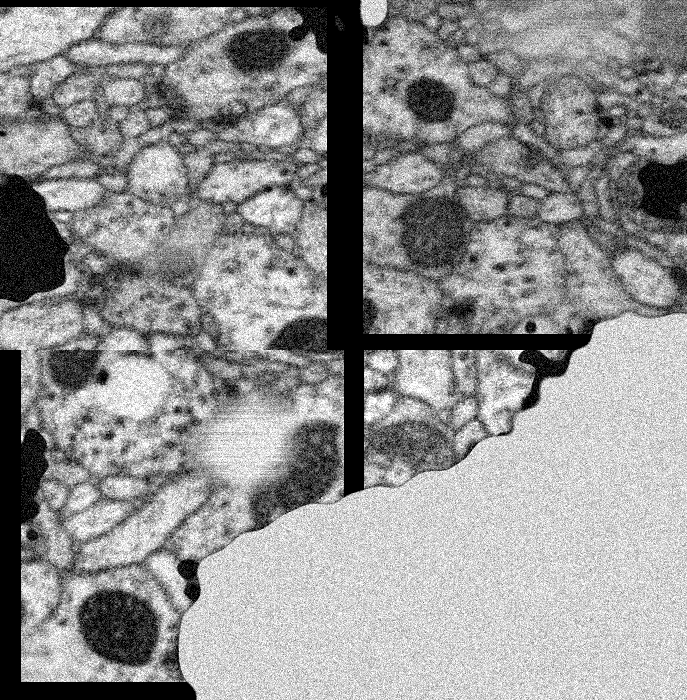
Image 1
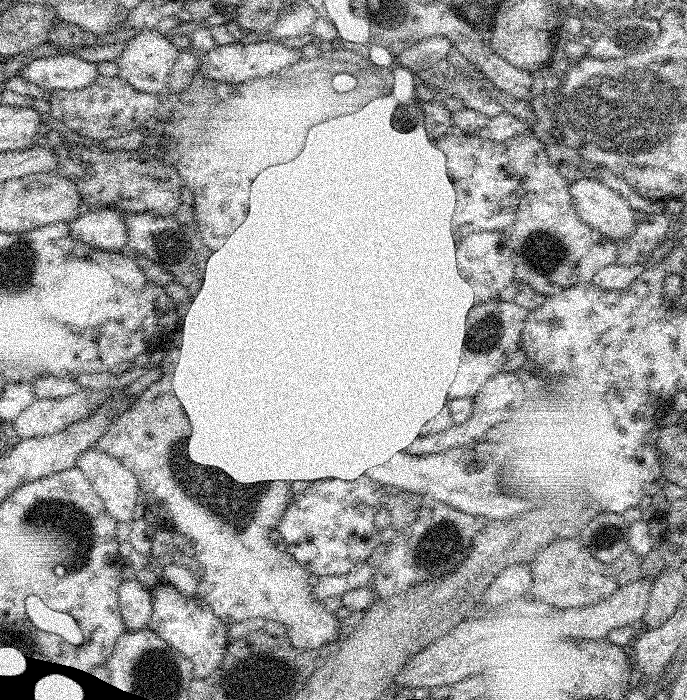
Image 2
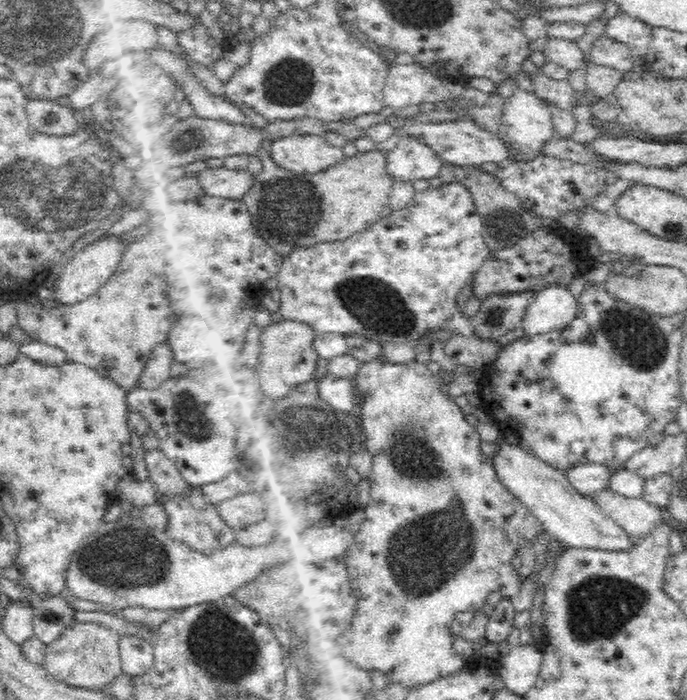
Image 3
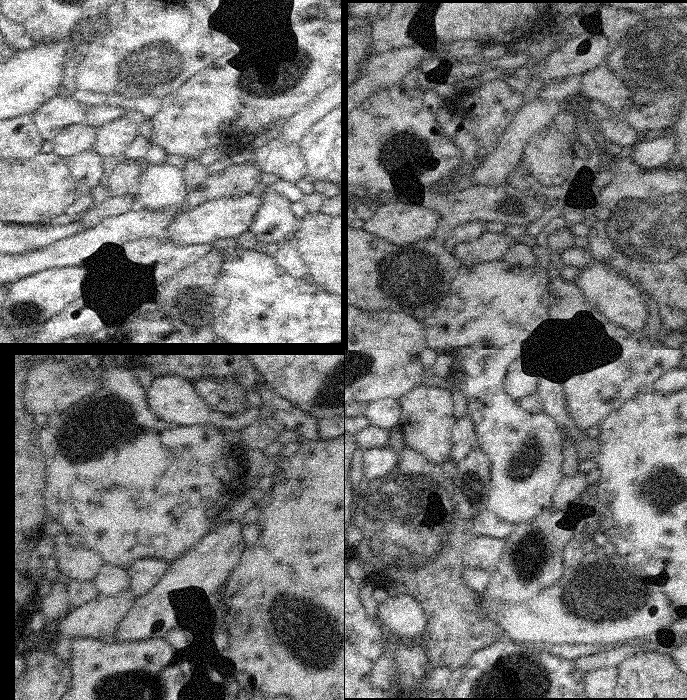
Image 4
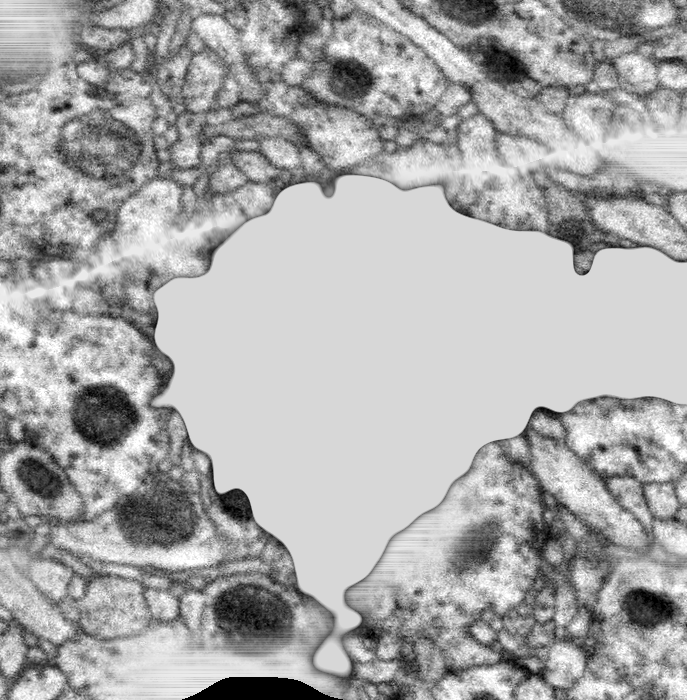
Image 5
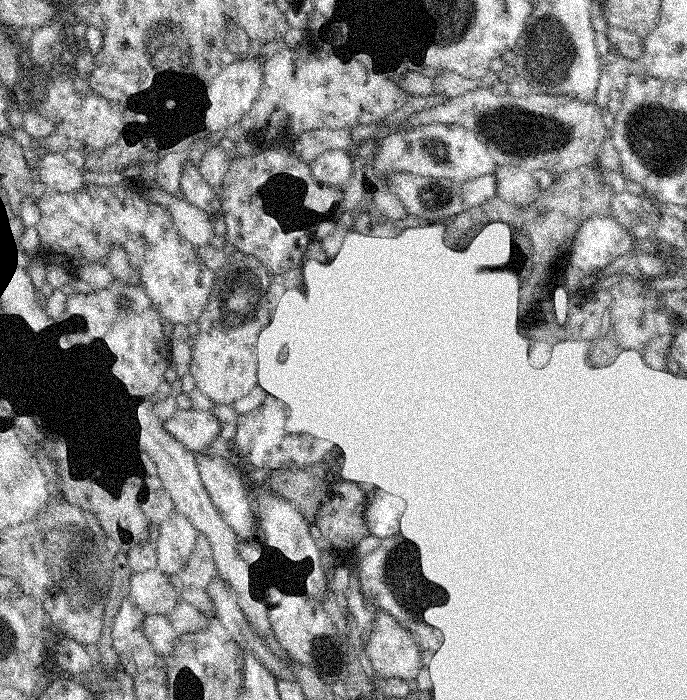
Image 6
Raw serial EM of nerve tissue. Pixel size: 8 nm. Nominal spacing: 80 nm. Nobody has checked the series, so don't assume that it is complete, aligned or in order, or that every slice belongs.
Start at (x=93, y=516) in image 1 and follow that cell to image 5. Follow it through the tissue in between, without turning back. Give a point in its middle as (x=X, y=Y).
(x=683, y=540)

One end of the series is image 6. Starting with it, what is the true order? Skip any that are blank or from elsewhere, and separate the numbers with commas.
6, 5, 4, 3, 1, 2

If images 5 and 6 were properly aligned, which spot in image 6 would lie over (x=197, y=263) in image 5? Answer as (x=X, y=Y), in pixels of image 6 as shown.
(x=297, y=117)

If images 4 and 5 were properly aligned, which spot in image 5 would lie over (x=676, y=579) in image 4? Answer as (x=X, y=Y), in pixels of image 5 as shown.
(x=89, y=501)

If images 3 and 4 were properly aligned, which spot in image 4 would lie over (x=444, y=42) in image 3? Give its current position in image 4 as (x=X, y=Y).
(x=241, y=113)

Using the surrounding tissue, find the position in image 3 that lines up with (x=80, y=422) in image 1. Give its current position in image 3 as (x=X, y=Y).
(x=638, y=406)

